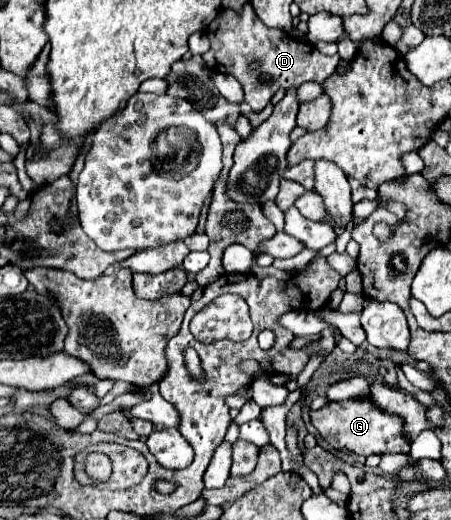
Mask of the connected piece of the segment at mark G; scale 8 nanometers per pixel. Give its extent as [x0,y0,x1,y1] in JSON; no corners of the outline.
[310,400,410,456]

